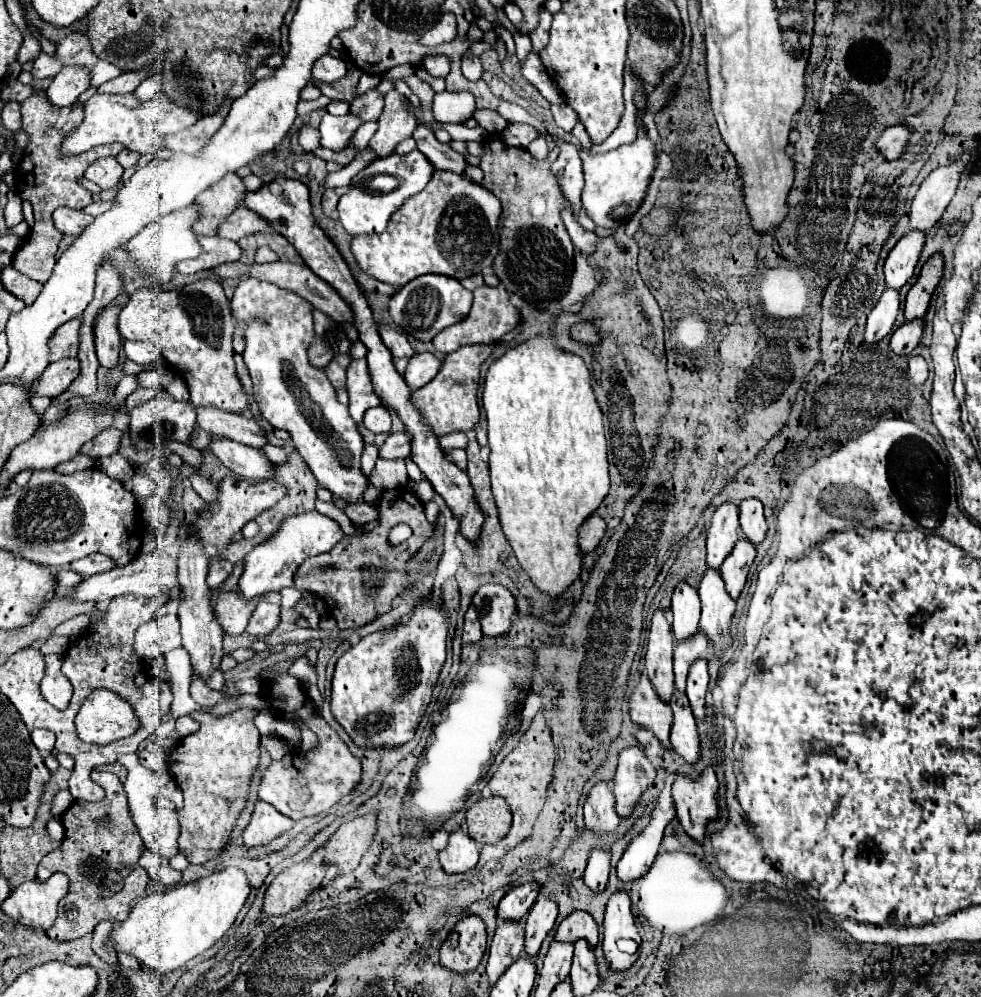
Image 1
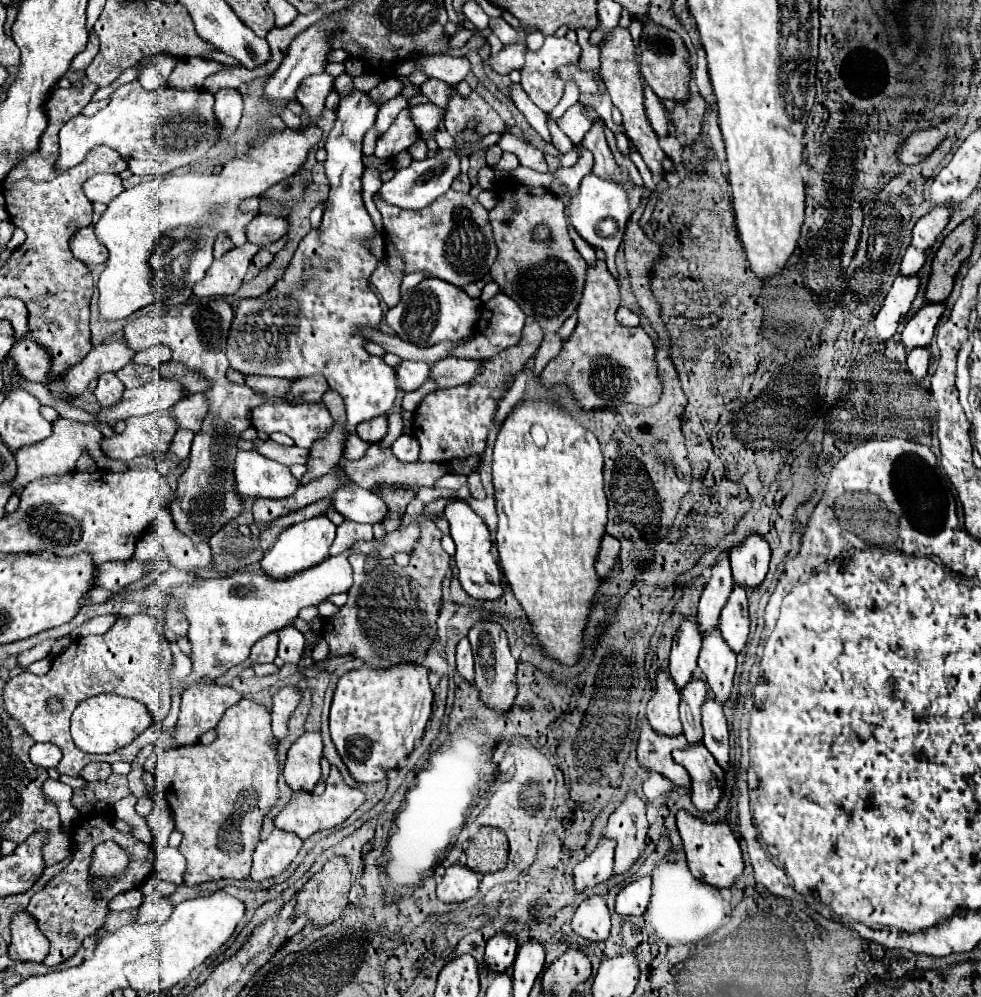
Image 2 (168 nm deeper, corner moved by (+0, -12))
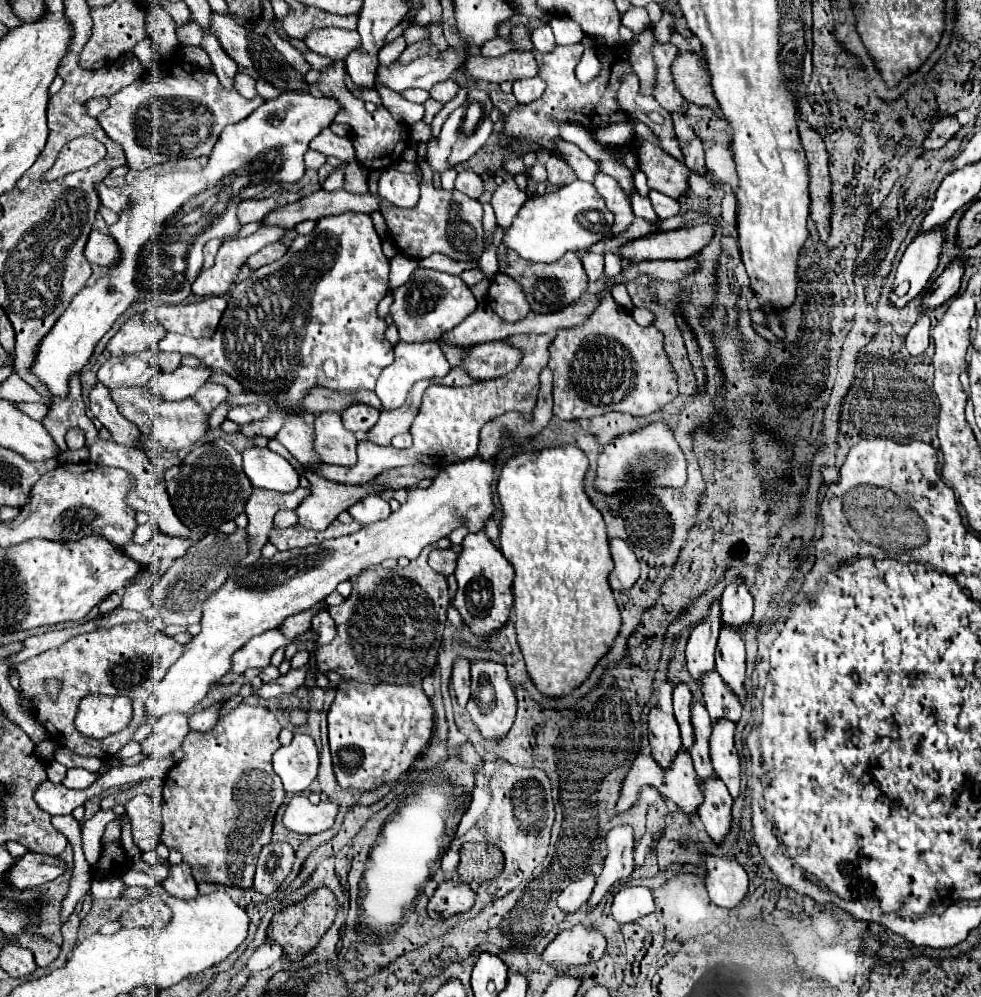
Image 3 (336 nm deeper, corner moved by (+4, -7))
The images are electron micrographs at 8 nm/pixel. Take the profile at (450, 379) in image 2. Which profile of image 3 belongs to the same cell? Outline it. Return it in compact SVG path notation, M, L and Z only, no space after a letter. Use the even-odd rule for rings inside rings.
M488 341L474 345L466 359L464 359L464 369L468 371L470 377L474 379L498 379L512 369L518 367L522 359L522 351L506 341Z

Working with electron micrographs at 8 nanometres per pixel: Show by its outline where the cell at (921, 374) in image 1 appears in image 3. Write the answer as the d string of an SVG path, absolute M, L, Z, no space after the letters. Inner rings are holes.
M922 315L906 337L906 349L912 355L922 355L928 349L928 337L930 337L930 317Z

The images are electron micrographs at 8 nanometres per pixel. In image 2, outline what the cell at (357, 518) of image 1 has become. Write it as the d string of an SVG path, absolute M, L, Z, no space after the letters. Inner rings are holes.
M344 520L340 526L338 526L338 534L336 534L336 540L332 544L332 554L342 554L344 550L350 550L354 542L358 540L372 540L372 524L354 524L354 522L348 522Z

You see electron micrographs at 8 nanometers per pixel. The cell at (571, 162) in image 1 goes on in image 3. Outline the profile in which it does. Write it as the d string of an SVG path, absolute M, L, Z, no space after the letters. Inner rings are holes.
M586 251L582 257L582 265L584 265L590 281L596 281L604 275L604 255L596 255L596 253Z

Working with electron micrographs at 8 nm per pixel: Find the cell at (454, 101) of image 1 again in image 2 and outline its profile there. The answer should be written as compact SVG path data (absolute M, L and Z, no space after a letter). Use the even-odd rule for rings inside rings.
M432 102L418 104L410 110L412 110L412 116L414 116L416 128L420 132L436 132L440 128L440 124L444 122L444 116L446 116L446 112L442 112L442 108L436 108Z

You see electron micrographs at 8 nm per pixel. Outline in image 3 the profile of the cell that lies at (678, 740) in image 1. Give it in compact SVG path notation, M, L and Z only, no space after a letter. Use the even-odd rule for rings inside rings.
M720 779L702 785L704 803L698 809L698 817L704 823L708 835L716 845L720 845L730 833L732 825L732 797Z

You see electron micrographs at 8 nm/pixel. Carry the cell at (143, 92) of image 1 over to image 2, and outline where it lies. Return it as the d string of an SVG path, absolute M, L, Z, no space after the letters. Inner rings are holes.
M150 68L150 70L146 70L140 78L138 78L138 82L146 88L146 90L150 90L150 92L154 92L154 90L160 90L160 88L164 88L166 86L166 80L158 74L158 70L156 68Z

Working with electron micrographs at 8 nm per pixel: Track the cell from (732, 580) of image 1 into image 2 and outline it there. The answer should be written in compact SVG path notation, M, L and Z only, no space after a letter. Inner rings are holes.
M734 586L722 614L718 620L718 628L724 634L724 640L732 650L740 652L748 638L748 592L744 586Z

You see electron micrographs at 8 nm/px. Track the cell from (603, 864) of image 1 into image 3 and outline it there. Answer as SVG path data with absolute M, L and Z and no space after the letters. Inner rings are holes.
M576 925L570 931L562 931L544 949L542 959L560 973L568 973L570 967L598 961L604 955L604 949L606 941L596 929L586 929L582 925Z

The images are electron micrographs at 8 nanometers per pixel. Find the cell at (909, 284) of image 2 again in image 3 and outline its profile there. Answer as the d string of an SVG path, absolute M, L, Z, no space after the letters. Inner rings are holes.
M934 227L918 235L906 249L898 269L890 301L894 307L904 307L910 299L926 289L928 279L938 267L946 243L946 229Z

